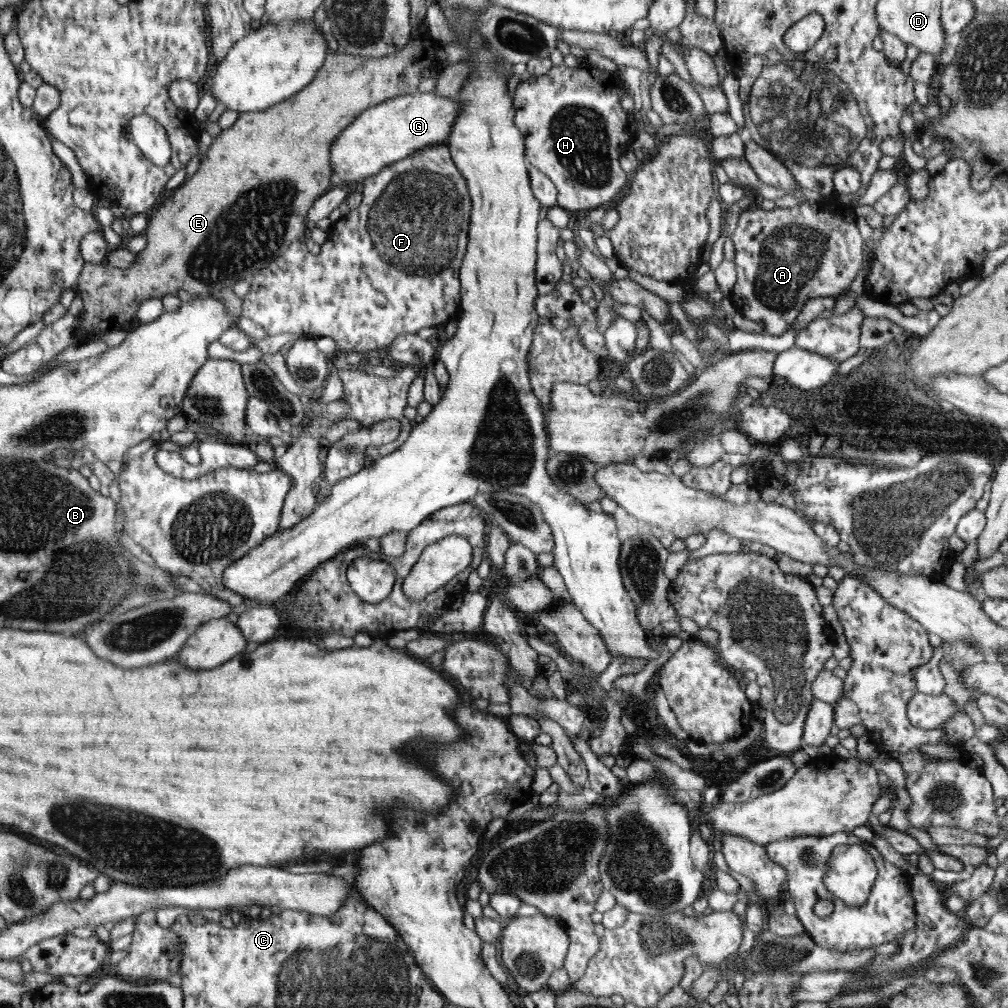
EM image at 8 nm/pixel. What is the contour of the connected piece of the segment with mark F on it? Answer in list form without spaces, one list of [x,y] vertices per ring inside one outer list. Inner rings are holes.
[[[445,143],[420,148],[405,159],[389,164],[376,175],[363,180],[362,201],[358,208],[350,210],[346,216],[333,223],[328,232],[328,240],[321,246],[320,253],[313,256],[304,242],[295,241],[290,244],[288,251],[282,258],[274,259],[263,271],[259,271],[251,280],[250,291],[242,298],[242,312],[240,316],[250,318],[252,322],[262,326],[268,336],[278,336],[284,332],[300,334],[301,338],[318,338],[329,336],[338,345],[338,352],[356,351],[360,354],[375,355],[378,350],[388,347],[399,334],[414,334],[420,328],[445,325],[457,318],[460,313],[459,300],[461,283],[459,271],[468,243],[470,227],[471,198],[468,192],[466,179],[451,159],[449,148]]]

